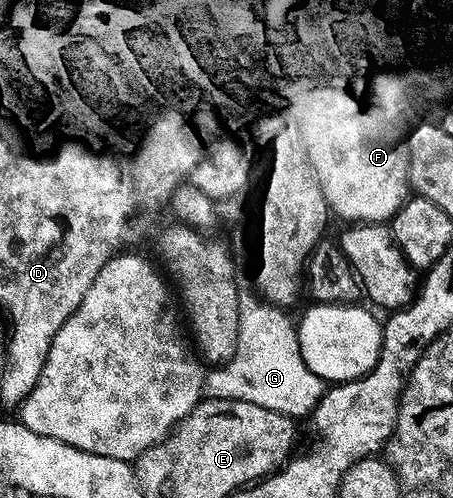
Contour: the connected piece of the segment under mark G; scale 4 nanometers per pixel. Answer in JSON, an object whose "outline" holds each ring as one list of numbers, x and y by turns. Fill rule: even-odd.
{"outline":[[241,290,238,295,237,325,238,345,231,361,217,368,212,381,208,383,209,392,216,398,255,403,266,410,276,411,288,417,301,419,311,416,322,401,326,383,304,363,302,348,299,345,298,330,279,306,270,306,251,290]]}

